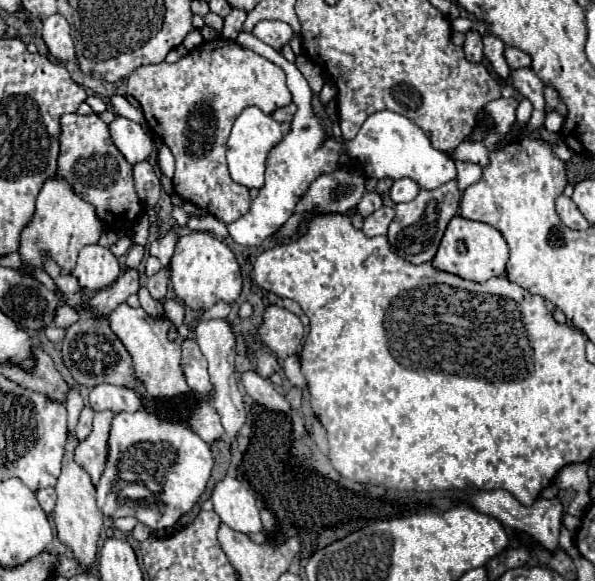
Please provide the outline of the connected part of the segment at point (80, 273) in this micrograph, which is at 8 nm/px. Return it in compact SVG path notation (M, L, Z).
M93 244L93 246L85 246L79 252L79 260L73 270L73 276L79 280L83 290L97 292L107 288L111 282L115 282L119 272L121 272L119 262L111 254L111 250Z

